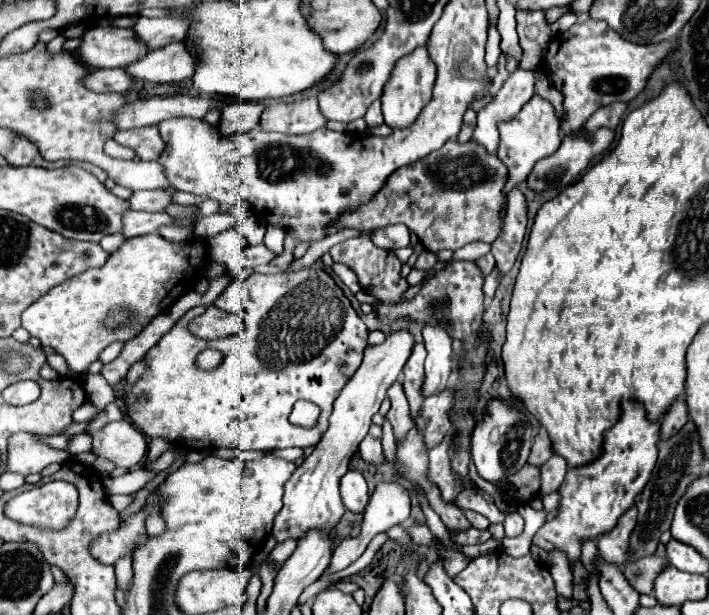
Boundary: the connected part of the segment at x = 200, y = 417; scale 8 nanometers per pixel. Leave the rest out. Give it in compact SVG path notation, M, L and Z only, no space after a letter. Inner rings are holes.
M312 266L312 268L304 268L300 272L290 272L290 274L252 274L248 280L234 280L214 302L216 308L224 310L224 312L230 312L230 314L238 314L242 320L244 320L244 330L236 336L228 336L228 338L220 338L220 340L200 340L196 336L190 334L188 330L188 322L196 316L200 316L206 308L204 306L198 306L198 308L192 308L190 312L186 312L182 316L182 320L178 320L178 324L146 354L144 362L146 362L146 372L130 386L128 390L128 418L132 420L132 424L144 432L148 438L152 436L158 436L158 438L170 438L174 442L174 446L182 446L186 450L216 450L216 448L240 448L240 450L264 450L264 452L270 452L270 450L278 450L278 448L290 448L290 446L298 446L298 448L308 448L308 446L316 446L318 440L324 436L326 432L326 424L328 424L328 416L330 416L330 408L338 396L338 392L348 384L350 376L354 376L354 368L358 368L358 364L362 362L362 352L366 348L366 338L368 338L368 330L366 330L366 324L360 320L360 316L354 312L350 300L344 296L344 292L338 288L338 284L330 278L330 274L326 270L322 270L320 266ZM258 336L262 336L262 354L268 356L268 362L260 360L258 358ZM206 348L214 348L214 350L220 350L224 360L222 364L216 368L216 370L210 370L210 372L204 372L204 370L198 370L194 366L194 360L196 356L206 350ZM140 396L146 396L144 402L140 402L138 398ZM298 400L308 400L308 402L314 402L322 412L320 412L320 418L318 418L318 424L314 428L298 428L298 426L292 426L288 422L288 414L294 406L294 402Z

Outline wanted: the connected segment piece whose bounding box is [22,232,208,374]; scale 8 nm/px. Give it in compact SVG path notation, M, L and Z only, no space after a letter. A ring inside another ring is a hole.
M156 232L130 238L118 252L110 254L102 268L86 270L62 282L28 306L22 312L22 328L26 328L30 336L36 336L42 346L50 346L62 354L72 372L86 374L88 366L98 360L108 344L134 338L154 316L158 316L158 312L162 312L162 308L168 308L182 292L194 288L198 278L202 278L206 262L206 244L198 240L170 244ZM118 308L130 310L128 322L122 328L108 328L104 322L110 312Z

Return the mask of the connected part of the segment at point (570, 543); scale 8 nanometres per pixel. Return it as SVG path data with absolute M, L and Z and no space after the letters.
M624 400L618 424L606 432L602 456L594 464L568 470L564 484L558 488L558 514L534 534L532 544L546 552L564 552L570 564L580 562L584 542L598 540L598 536L610 532L616 526L618 518L634 506L636 496L644 490L658 456L658 428L660 424L646 420L646 414L638 402Z

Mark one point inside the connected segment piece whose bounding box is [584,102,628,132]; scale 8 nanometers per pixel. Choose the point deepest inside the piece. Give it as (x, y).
(608, 116)

